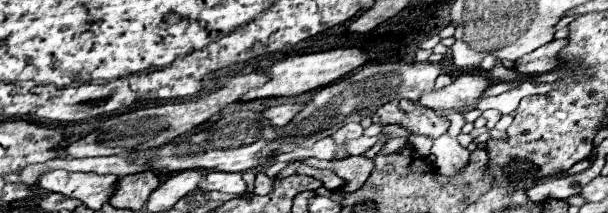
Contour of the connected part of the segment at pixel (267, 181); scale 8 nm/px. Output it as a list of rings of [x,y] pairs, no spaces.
[[[259,172],[255,178],[253,193],[261,196],[267,195],[272,191],[273,182],[274,179],[269,178],[262,172]]]

